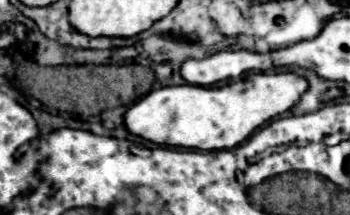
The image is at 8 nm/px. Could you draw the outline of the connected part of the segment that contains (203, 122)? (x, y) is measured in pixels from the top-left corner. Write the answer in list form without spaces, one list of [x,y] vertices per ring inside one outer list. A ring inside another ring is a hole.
[[[294,72],[250,74],[220,88],[164,86],[148,92],[124,114],[130,134],[160,146],[182,146],[196,150],[226,150],[244,142],[256,128],[290,110],[308,90],[308,82]]]

